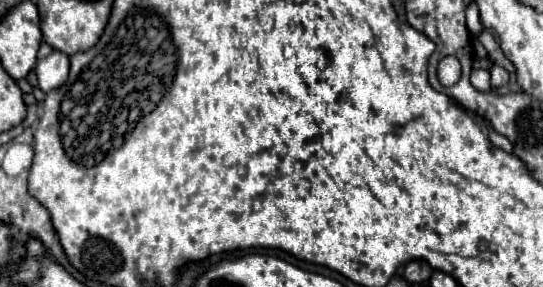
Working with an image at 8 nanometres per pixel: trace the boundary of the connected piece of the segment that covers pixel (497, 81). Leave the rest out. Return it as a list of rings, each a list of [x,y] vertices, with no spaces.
[[[494,67],[492,71],[490,71],[490,75],[492,75],[492,87],[494,89],[498,89],[498,87],[502,87],[502,85],[506,85],[508,83],[508,71],[504,69],[504,67]]]

